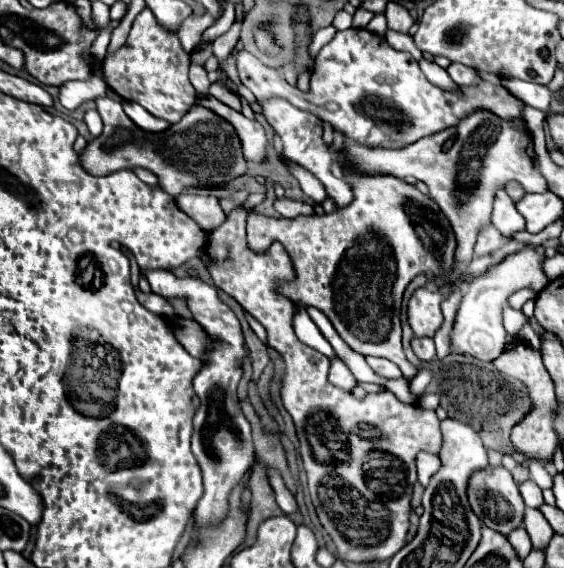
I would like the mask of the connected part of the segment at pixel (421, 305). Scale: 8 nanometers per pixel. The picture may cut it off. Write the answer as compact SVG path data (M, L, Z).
M455 284L444 285L440 290L418 288L414 290L408 302L408 322L414 330L414 336L434 336L434 332L442 326L442 310L440 304L454 290Z

